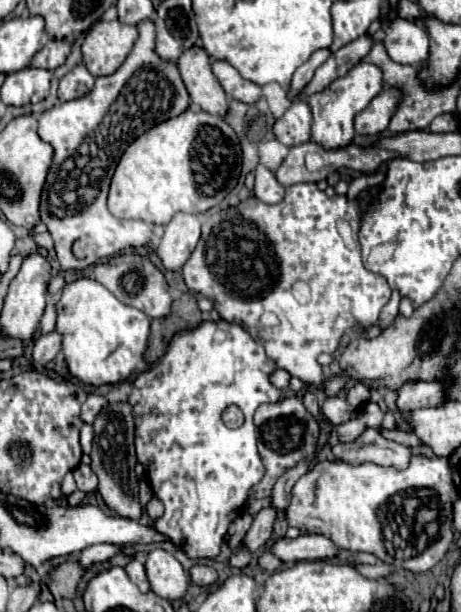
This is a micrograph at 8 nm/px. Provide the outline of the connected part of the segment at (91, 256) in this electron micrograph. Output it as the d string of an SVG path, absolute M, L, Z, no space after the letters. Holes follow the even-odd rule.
M142 21L138 27L138 39L134 49L122 63L122 67L108 75L98 77L94 89L82 99L66 101L44 111L38 119L38 135L54 147L54 161L42 191L40 219L48 227L58 261L62 269L86 269L102 257L110 257L126 247L144 247L152 239L152 229L144 221L116 219L106 207L110 179L116 163L130 143L156 123L164 123L190 107L188 91L180 79L178 67L172 61L162 59L154 51L154 23ZM76 203L82 203L82 213L76 213ZM84 239L90 245L84 261L72 257L72 243Z

